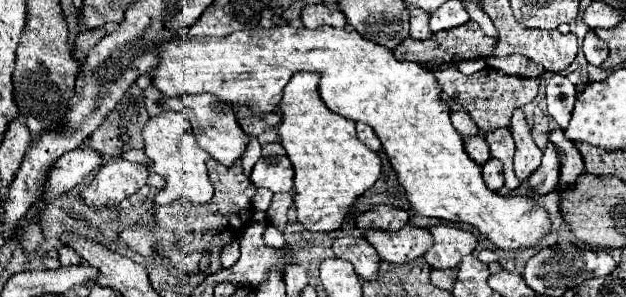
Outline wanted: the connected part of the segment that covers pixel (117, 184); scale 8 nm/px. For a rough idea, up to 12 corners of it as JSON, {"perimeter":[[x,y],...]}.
{"perimeter":[[106,161],[84,187],[92,207],[116,207],[146,185],[148,169]]}

